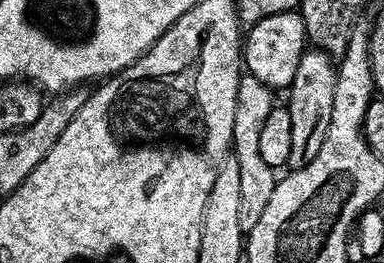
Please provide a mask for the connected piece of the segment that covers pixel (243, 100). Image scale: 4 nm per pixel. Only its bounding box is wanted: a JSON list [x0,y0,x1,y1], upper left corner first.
[231,74,277,233]

